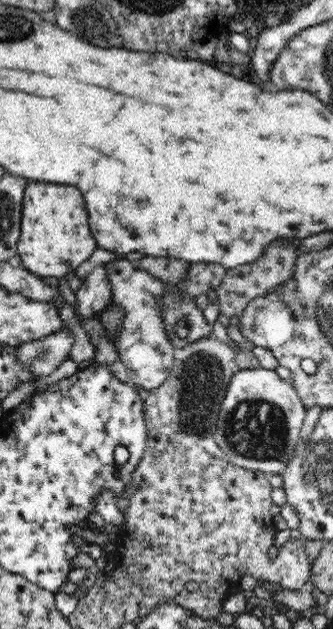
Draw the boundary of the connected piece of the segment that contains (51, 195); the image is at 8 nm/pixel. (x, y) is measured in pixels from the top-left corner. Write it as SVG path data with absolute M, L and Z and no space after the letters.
M41 181L28 183L22 203L22 237L18 241L16 263L42 278L59 278L76 270L94 253L97 245L88 227L86 203L76 187Z

